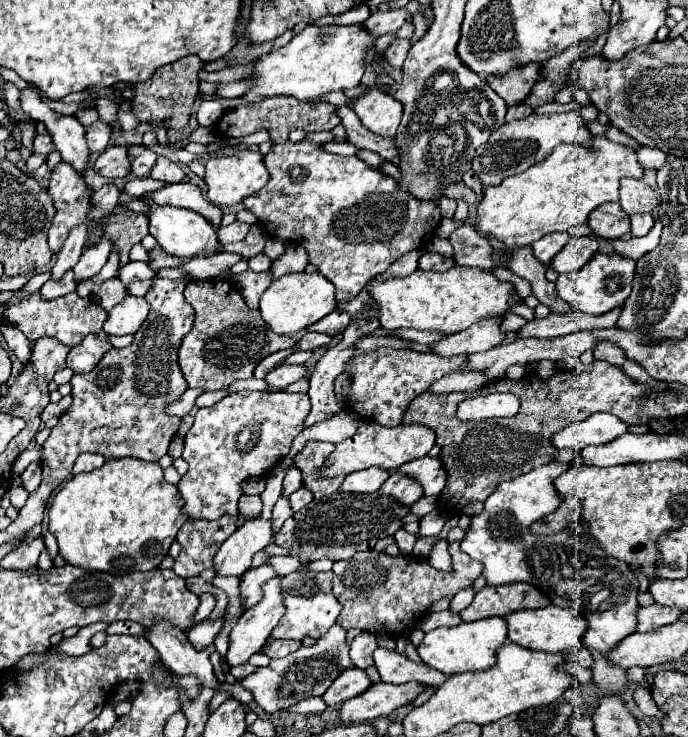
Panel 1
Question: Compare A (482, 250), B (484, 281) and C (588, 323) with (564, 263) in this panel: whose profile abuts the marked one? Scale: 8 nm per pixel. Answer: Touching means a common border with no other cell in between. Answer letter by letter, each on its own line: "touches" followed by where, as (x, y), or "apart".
A: apart
B: apart
C: apart

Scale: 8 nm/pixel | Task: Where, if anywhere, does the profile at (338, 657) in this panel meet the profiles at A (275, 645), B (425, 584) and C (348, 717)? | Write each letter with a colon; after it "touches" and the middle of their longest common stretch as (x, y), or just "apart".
A: touches (286, 654)
B: touches (342, 626)
C: apart

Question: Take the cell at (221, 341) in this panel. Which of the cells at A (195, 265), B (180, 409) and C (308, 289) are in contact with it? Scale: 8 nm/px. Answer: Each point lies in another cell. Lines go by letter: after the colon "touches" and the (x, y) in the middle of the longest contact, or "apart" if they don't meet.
A: touches (207, 278)
B: touches (195, 387)
C: touches (269, 327)

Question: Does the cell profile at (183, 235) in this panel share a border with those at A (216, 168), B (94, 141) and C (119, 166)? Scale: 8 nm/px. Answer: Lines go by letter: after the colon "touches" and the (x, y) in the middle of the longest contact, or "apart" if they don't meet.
A: apart
B: apart
C: apart

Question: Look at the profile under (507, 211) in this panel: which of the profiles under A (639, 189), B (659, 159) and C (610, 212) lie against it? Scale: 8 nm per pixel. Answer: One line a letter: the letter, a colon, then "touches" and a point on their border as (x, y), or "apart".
A: touches (619, 181)
B: touches (638, 162)
C: touches (598, 206)

